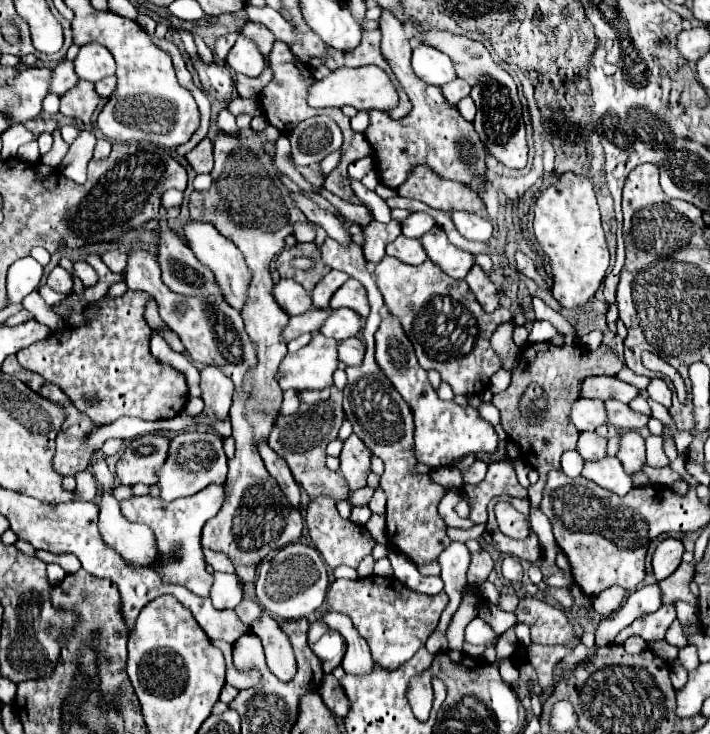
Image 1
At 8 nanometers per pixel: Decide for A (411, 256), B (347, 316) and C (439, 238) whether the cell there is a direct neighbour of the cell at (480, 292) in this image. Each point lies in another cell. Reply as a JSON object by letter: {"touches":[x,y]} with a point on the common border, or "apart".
{"A":"apart","B":"apart","C":{"touches":[469,271]}}

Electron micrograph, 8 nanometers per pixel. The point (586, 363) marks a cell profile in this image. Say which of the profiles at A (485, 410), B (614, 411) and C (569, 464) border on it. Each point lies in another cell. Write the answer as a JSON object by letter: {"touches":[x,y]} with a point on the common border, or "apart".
{"A":{"touches":[498,410]},"B":"apart","C":{"touches":[561,456]}}

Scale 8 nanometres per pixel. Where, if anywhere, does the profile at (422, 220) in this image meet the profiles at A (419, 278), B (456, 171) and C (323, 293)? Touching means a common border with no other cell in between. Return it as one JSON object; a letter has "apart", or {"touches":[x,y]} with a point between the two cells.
{"A":"apart","B":"apart","C":"apart"}

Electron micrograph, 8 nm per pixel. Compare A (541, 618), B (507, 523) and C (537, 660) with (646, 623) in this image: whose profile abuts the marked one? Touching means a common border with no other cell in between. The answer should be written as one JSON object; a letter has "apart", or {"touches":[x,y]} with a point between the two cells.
{"A":"apart","B":"apart","C":"apart"}

